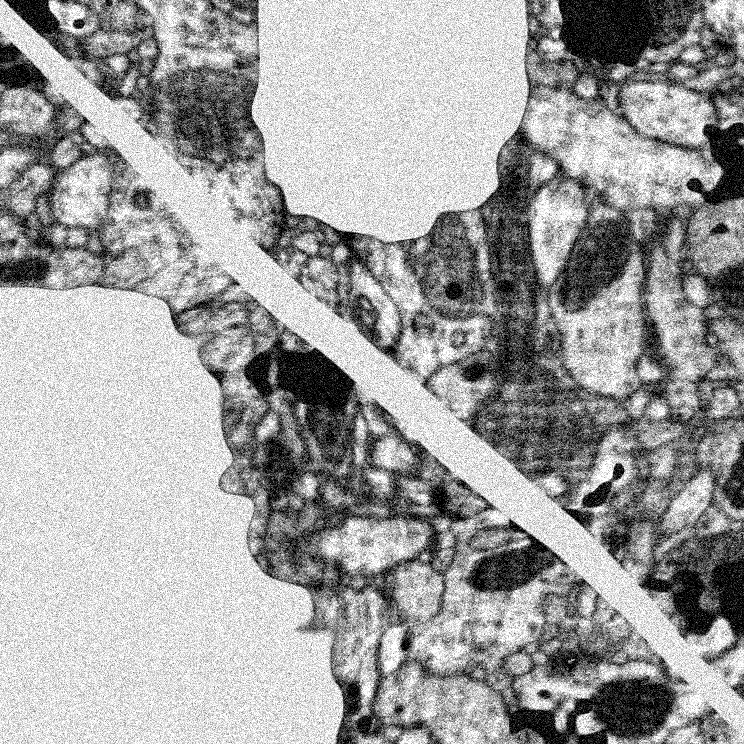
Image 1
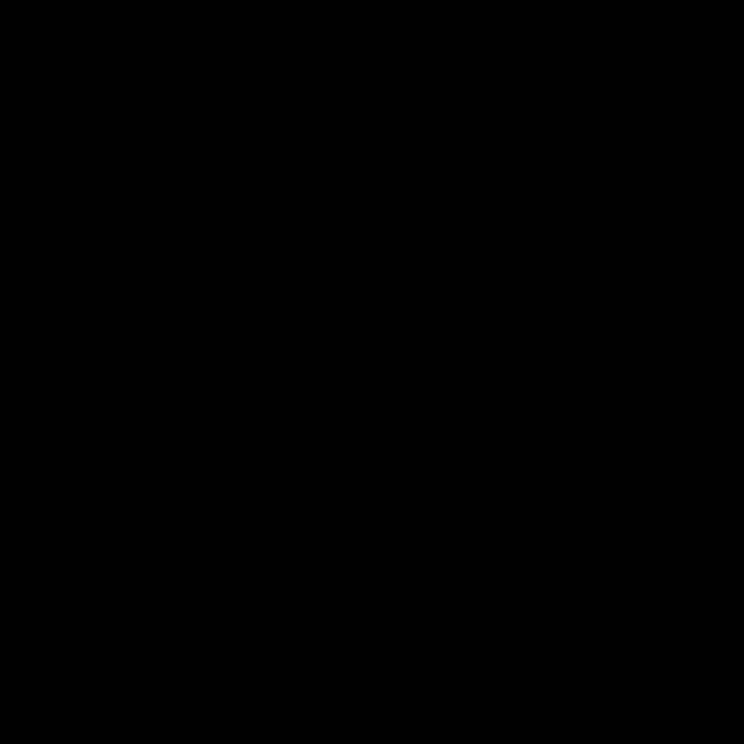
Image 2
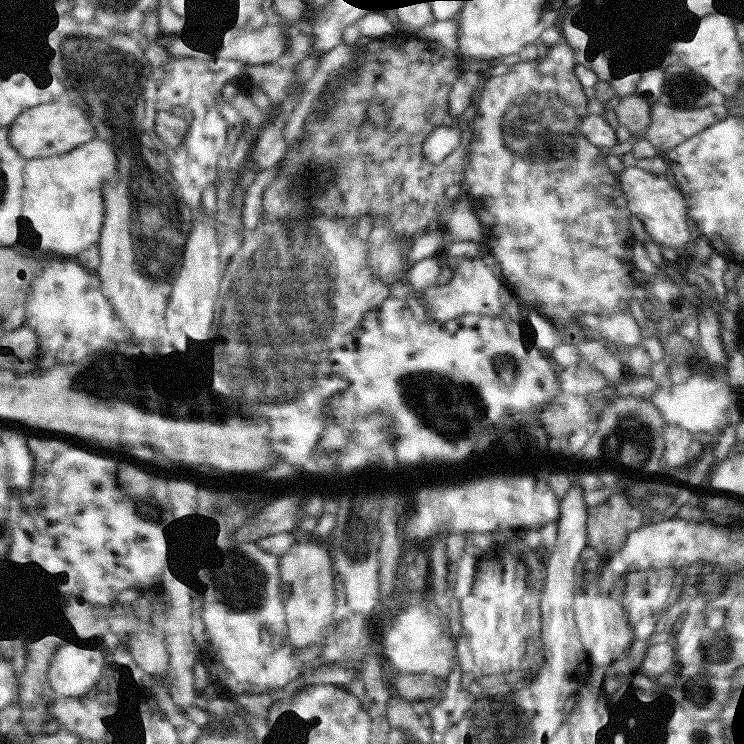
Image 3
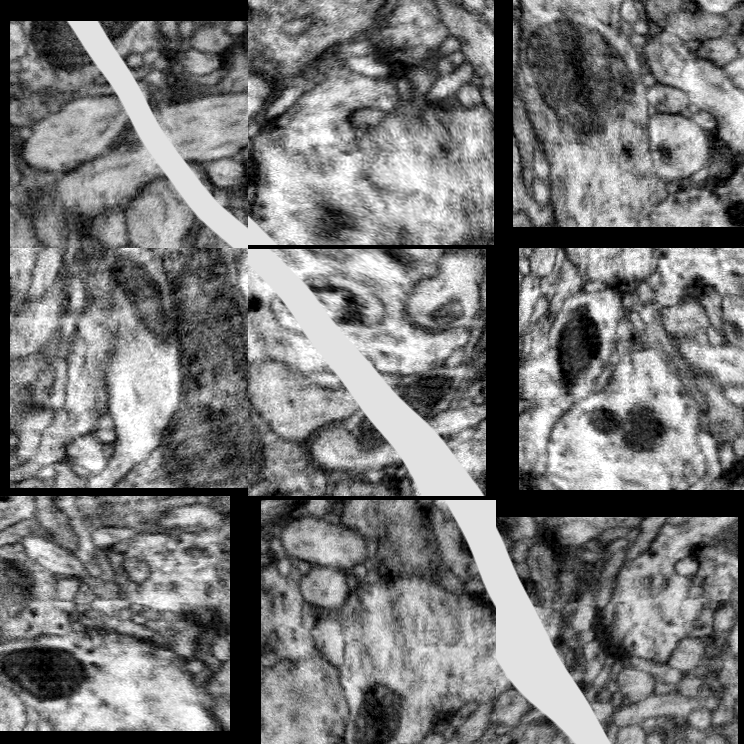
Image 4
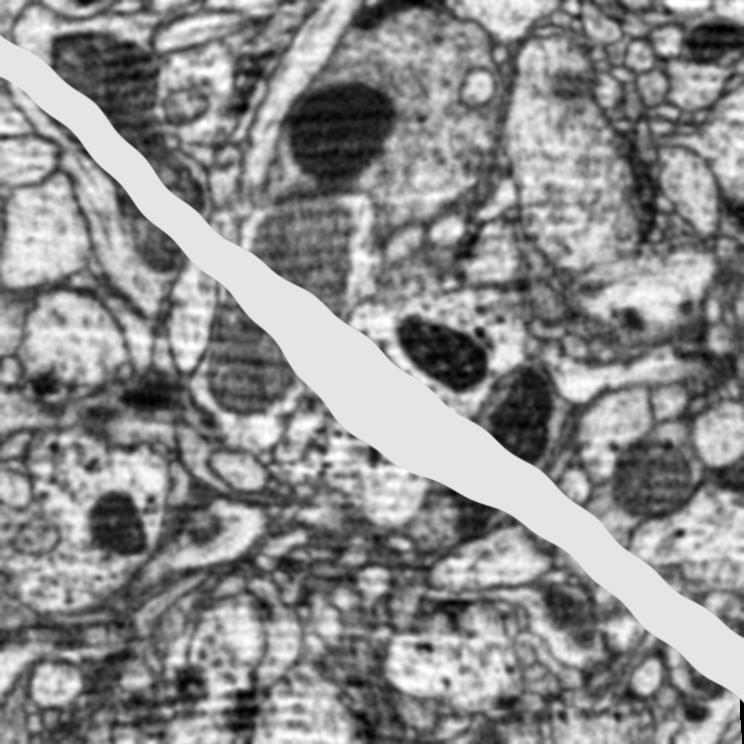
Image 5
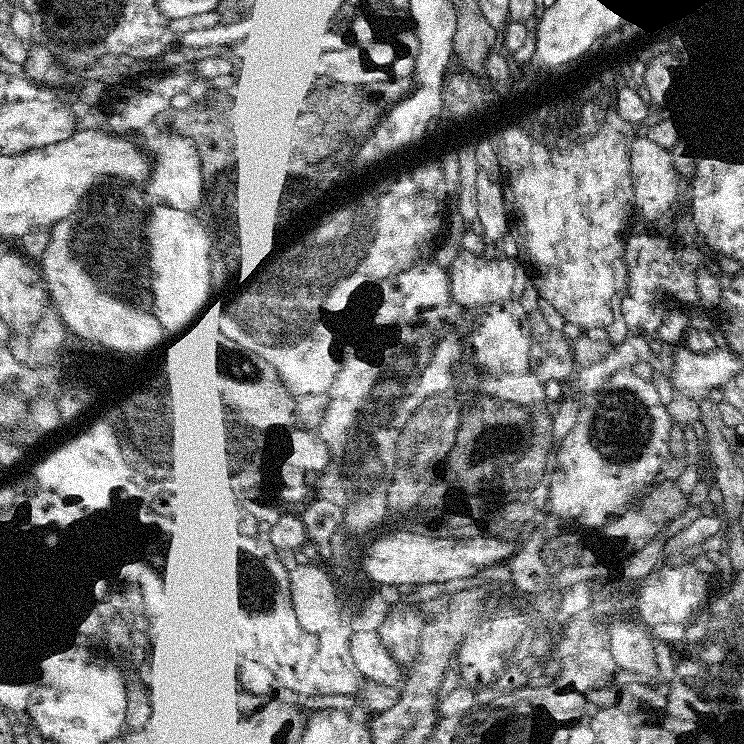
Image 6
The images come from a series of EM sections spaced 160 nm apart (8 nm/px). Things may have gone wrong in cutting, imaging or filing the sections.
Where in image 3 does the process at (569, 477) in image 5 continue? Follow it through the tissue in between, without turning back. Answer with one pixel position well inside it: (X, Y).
(512, 740)

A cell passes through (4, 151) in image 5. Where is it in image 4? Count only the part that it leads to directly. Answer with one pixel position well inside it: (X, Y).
(82, 131)

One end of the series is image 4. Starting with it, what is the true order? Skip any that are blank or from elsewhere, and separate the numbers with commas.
4, 1, 6, 3, 5

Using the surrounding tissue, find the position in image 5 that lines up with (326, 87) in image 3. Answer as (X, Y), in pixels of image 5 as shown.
(346, 37)

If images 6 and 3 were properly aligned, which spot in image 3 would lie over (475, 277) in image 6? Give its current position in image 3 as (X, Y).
(445, 302)

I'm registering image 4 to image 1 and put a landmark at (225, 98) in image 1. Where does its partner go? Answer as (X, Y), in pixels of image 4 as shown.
(567, 53)

